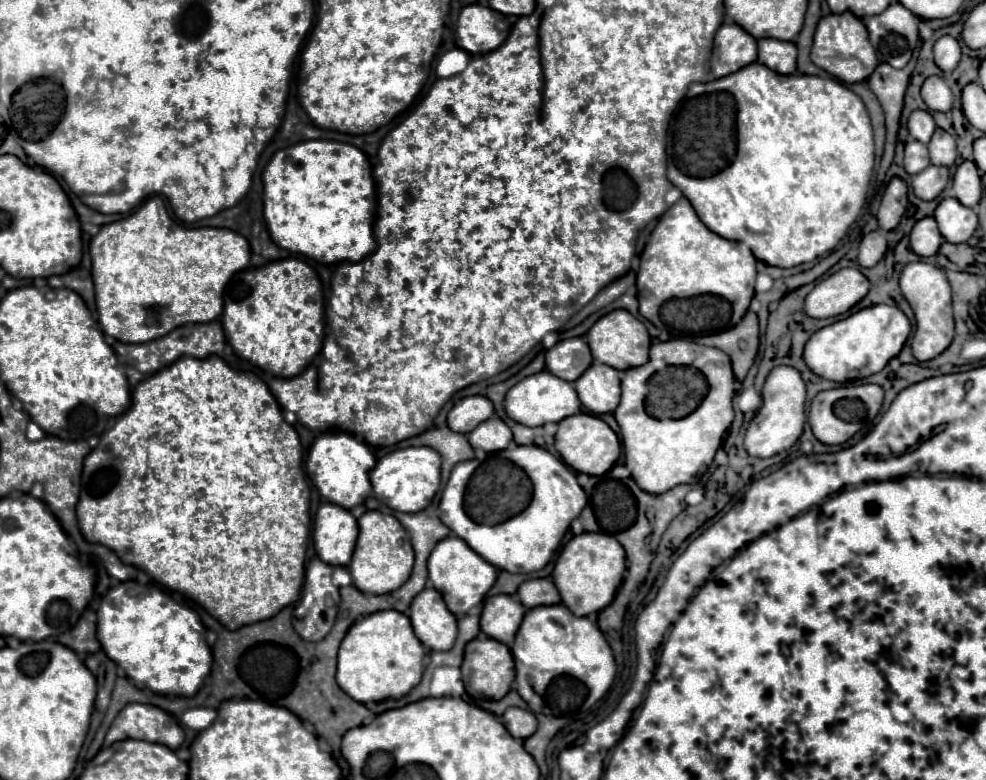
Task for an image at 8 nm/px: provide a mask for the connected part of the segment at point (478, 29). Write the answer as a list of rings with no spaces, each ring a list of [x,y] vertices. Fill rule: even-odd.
[[[467,5],[457,21],[457,47],[471,55],[483,55],[495,51],[509,33],[511,25],[507,17],[491,7]]]

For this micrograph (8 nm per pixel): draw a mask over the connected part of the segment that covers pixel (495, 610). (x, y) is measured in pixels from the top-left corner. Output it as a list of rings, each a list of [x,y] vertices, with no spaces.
[[[513,595],[487,597],[481,611],[481,631],[491,639],[511,645],[523,615],[525,607]]]

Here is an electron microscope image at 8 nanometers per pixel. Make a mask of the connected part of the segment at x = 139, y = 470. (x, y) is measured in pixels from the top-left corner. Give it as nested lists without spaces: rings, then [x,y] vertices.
[[[213,355],[209,359],[181,357],[175,363],[163,367],[161,371],[145,377],[131,395],[131,407],[117,419],[113,429],[103,435],[103,441],[85,457],[81,475],[81,497],[77,503],[77,519],[81,533],[87,541],[101,543],[113,549],[123,563],[135,565],[157,577],[161,585],[179,591],[195,599],[205,607],[219,623],[235,631],[243,625],[251,625],[263,619],[275,617],[281,609],[295,603],[303,585],[305,571],[307,537],[309,537],[309,485],[303,473],[301,443],[295,429],[283,419],[279,403],[271,395],[269,387],[251,371],[235,371],[221,357]]]

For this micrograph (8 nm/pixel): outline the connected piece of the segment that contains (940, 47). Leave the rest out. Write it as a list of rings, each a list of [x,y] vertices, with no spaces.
[[[943,35],[935,47],[933,47],[933,55],[935,55],[935,63],[941,71],[953,71],[961,59],[961,47],[959,41],[951,35]]]

